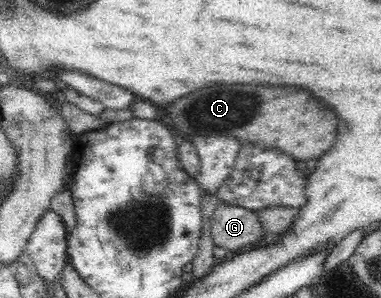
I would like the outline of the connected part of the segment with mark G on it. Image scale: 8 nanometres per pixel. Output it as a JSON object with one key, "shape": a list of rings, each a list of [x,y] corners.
{"shape":[[[219,203],[211,217],[214,245],[227,249],[231,254],[252,249],[259,240],[265,238],[257,213],[242,206]]]}

